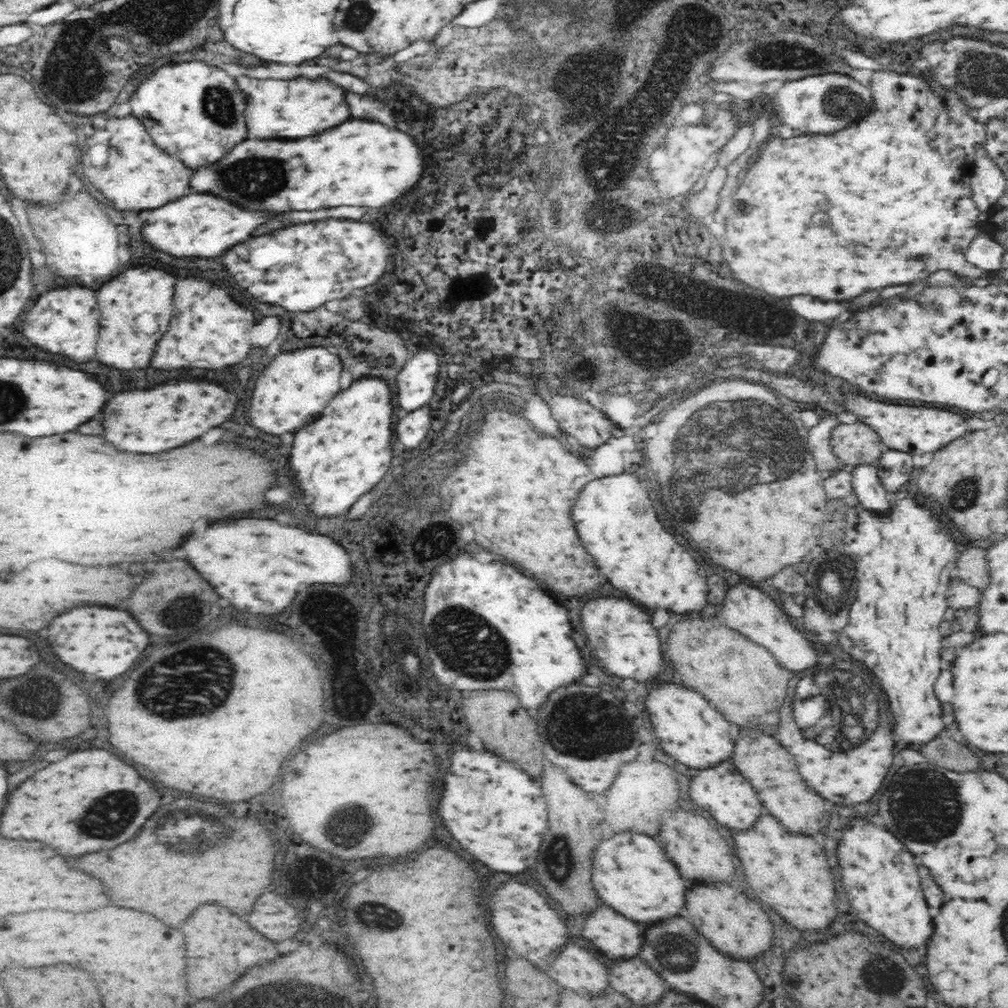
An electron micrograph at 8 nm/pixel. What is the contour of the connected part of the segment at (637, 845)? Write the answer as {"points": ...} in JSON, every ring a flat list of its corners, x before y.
{"points":[[624,832,624,834,616,834,610,840,602,840,598,844,598,848,592,854,592,882,597,896,600,900,612,907,616,912,623,914,626,918,633,921,638,920,642,924,653,924,664,918,676,916,680,912,680,908,684,906,684,882,678,874,678,868,668,860,668,856,664,854,662,846,644,834,632,834,632,832]]}

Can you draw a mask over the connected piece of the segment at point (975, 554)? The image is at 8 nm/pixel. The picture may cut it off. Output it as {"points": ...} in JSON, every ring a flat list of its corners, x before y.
{"points":[[966,548,960,552,956,562,956,576,960,576,964,582,975,586,979,590,986,588,990,582,988,571,986,571,986,553,982,548]]}

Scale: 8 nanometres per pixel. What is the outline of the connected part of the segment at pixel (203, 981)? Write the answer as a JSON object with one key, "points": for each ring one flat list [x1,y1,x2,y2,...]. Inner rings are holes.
{"points":[[204,904,196,908,196,912,192,912,192,916,180,926,180,930,186,938,188,948,188,992,196,998,206,998,222,992,246,970,246,966,264,964,268,960,274,960,276,956,274,942,268,942,262,934,252,930,240,916,216,904]]}

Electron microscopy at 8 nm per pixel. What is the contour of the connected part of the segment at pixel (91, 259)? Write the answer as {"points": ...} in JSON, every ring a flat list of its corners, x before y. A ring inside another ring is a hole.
{"points":[[76,194,66,196,62,200,62,208,54,208,54,212,34,212,34,220,38,220,38,226,34,226,34,234,42,238,42,248,48,252,48,264,62,276,62,278,84,278,86,284,106,284,110,276,120,274,120,258,118,258,118,232,114,222,104,210,104,204,96,202,90,194]]}

